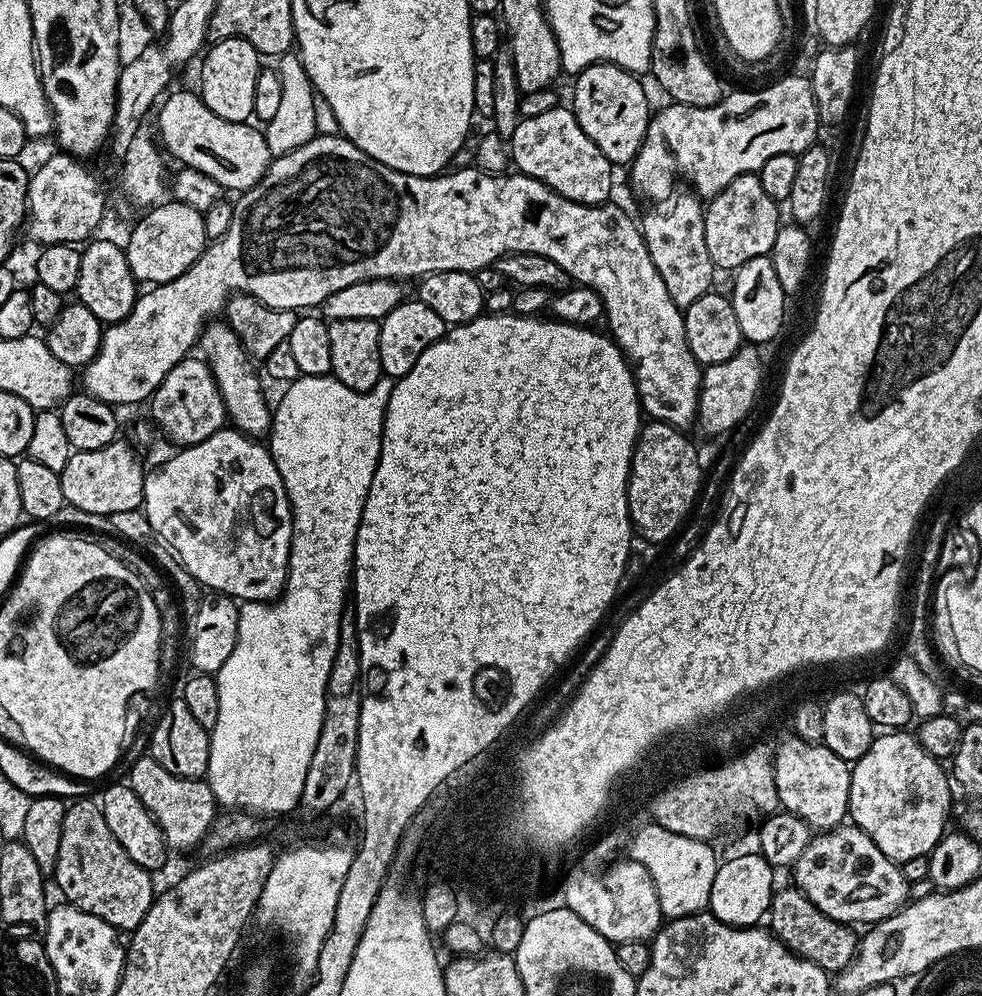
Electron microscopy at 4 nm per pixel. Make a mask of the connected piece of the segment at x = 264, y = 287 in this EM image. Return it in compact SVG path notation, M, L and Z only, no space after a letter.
M343 135L339 136L313 136L306 146L298 146L298 150L290 150L290 154L282 154L275 157L269 164L266 174L252 188L246 189L235 197L230 218L230 230L222 234L222 238L211 241L205 247L204 253L178 278L174 278L165 284L149 287L148 292L141 291L136 298L136 304L132 313L124 320L116 324L109 324L103 329L100 338L100 348L96 351L96 357L82 369L84 375L83 391L89 396L98 398L102 402L113 406L120 404L140 404L151 397L153 390L166 378L166 374L179 360L185 359L188 352L197 347L200 334L204 331L204 325L209 318L225 311L229 296L243 294L258 298L266 306L271 308L290 308L293 310L312 310L323 304L330 294L338 290L346 290L346 286L354 286L358 282L367 280L395 280L404 282L407 276L423 277L430 272L470 272L477 273L481 268L495 265L499 256L516 252L533 252L536 255L544 255L552 262L557 263L577 285L592 288L602 298L604 303L603 319L608 320L607 331L610 333L620 351L624 353L628 364L632 368L632 376L636 380L636 392L640 395L640 407L645 413L649 412L652 420L662 420L665 424L683 425L683 420L695 417L696 402L700 394L700 378L702 365L696 361L694 354L688 349L686 342L686 330L684 329L684 314L681 308L670 298L666 285L662 282L662 274L654 270L654 258L650 258L650 250L644 241L644 233L640 231L640 225L634 219L631 220L618 205L613 202L602 204L579 204L573 200L567 200L565 196L559 196L555 190L546 187L529 176L519 174L493 174L482 172L473 166L466 169L448 170L435 176L415 176L394 170L366 154L363 150L352 144Z

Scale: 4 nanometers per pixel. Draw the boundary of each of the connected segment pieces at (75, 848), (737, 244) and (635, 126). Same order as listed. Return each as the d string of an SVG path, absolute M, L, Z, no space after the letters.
M84 800L81 804L67 805L54 879L67 903L110 922L112 928L124 934L130 934L140 925L154 899L153 873L138 866L138 862L118 846L118 838L110 834L106 818L102 818L93 801L92 804Z
M756 174L734 178L730 186L711 197L704 209L704 225L706 250L710 250L713 265L717 269L735 270L750 262L750 258L769 255L782 223L776 208L779 208L777 201L772 200L766 190L762 190L762 182Z
M591 64L575 77L576 89L572 92L570 107L575 112L582 130L596 143L598 150L614 166L631 165L636 151L642 146L648 129L650 111L648 96L633 73L617 64Z

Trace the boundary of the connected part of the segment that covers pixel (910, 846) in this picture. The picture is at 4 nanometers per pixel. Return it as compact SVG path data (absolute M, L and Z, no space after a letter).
M884 730L873 739L872 744L860 759L851 765L848 813L851 823L874 840L886 857L902 866L910 858L927 856L934 850L940 837L945 835L944 823L952 808L952 788L945 765L934 759L916 741L915 735L908 730Z

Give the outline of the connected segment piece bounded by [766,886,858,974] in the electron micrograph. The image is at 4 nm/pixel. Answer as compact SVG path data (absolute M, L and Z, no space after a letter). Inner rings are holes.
M795 886L784 889L781 887L774 892L772 904L766 915L766 924L772 935L783 942L791 952L796 953L801 960L814 962L829 974L840 973L856 956L857 933L852 933L855 931L849 925L832 921Z

